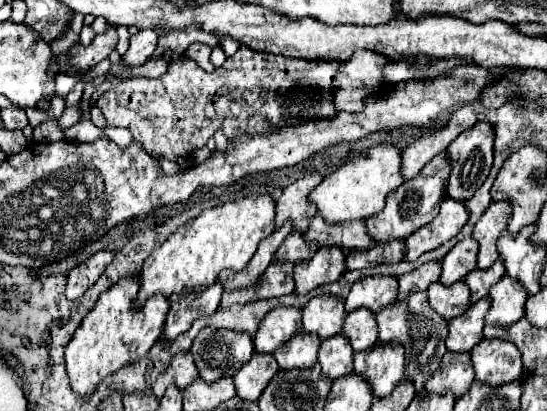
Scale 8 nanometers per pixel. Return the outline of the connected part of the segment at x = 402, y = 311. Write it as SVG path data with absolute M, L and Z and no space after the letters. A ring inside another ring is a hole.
M414 292L412 296L406 296L402 302L394 302L388 308L380 310L376 314L378 320L378 330L380 336L378 340L382 344L386 342L400 342L406 350L406 376L414 380L416 392L424 390L424 380L432 376L440 368L440 358L446 354L446 336L448 336L448 326L442 316L438 316L428 300L426 292Z

